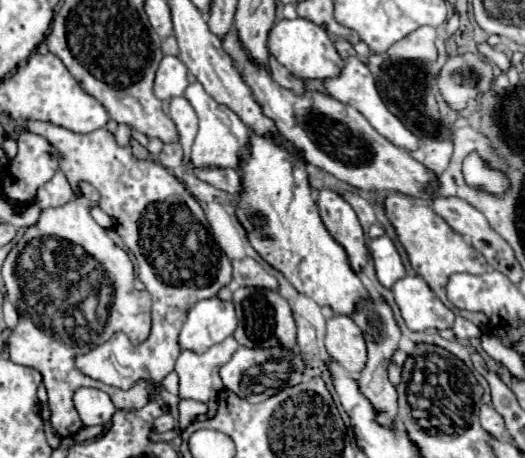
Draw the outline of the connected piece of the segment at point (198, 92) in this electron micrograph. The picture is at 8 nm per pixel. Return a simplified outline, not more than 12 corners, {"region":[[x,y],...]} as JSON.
{"region":[[200,83],[184,97],[200,129],[190,163],[238,169],[250,129]]}

